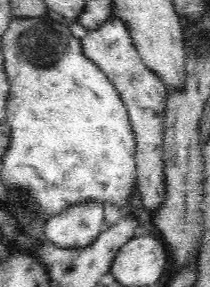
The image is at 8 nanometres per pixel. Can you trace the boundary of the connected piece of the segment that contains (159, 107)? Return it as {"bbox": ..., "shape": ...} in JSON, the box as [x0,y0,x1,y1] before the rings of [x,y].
{"bbox":[82,16,169,212],"shape":[[[111,16],[97,30],[88,31],[82,38],[83,55],[96,64],[117,89],[128,110],[136,138],[134,159],[136,162],[136,188],[145,207],[155,212],[165,200],[165,175],[163,141],[165,134],[166,102],[169,91],[152,70],[149,70],[137,55],[131,34],[122,20]]]}

